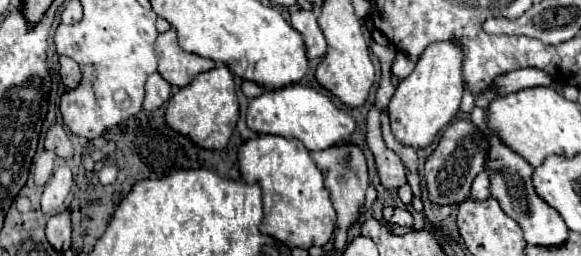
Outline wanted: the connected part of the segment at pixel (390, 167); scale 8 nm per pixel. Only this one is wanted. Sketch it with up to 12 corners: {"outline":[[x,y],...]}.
{"outline":[[379,110],[367,114],[367,146],[379,180],[399,190],[405,180],[401,160],[381,136]]}

